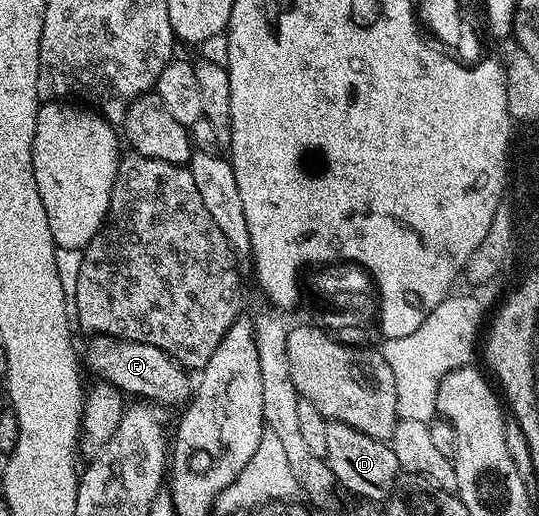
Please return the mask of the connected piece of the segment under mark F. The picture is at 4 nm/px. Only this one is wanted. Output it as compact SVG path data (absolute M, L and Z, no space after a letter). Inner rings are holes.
M107 334L91 337L89 341L86 346L84 366L95 374L93 376L95 379L111 382L126 396L139 394L137 396L139 399L152 398L156 402L179 405L178 407L189 403L192 397L191 375L185 366L181 366L160 348L143 342L130 342L126 338L110 338Z

